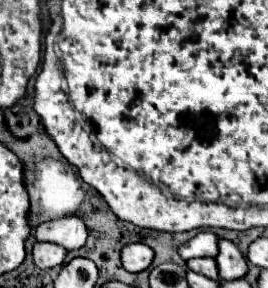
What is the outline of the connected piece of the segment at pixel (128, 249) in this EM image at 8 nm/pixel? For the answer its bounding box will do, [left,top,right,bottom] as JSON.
[121,244,153,272]

